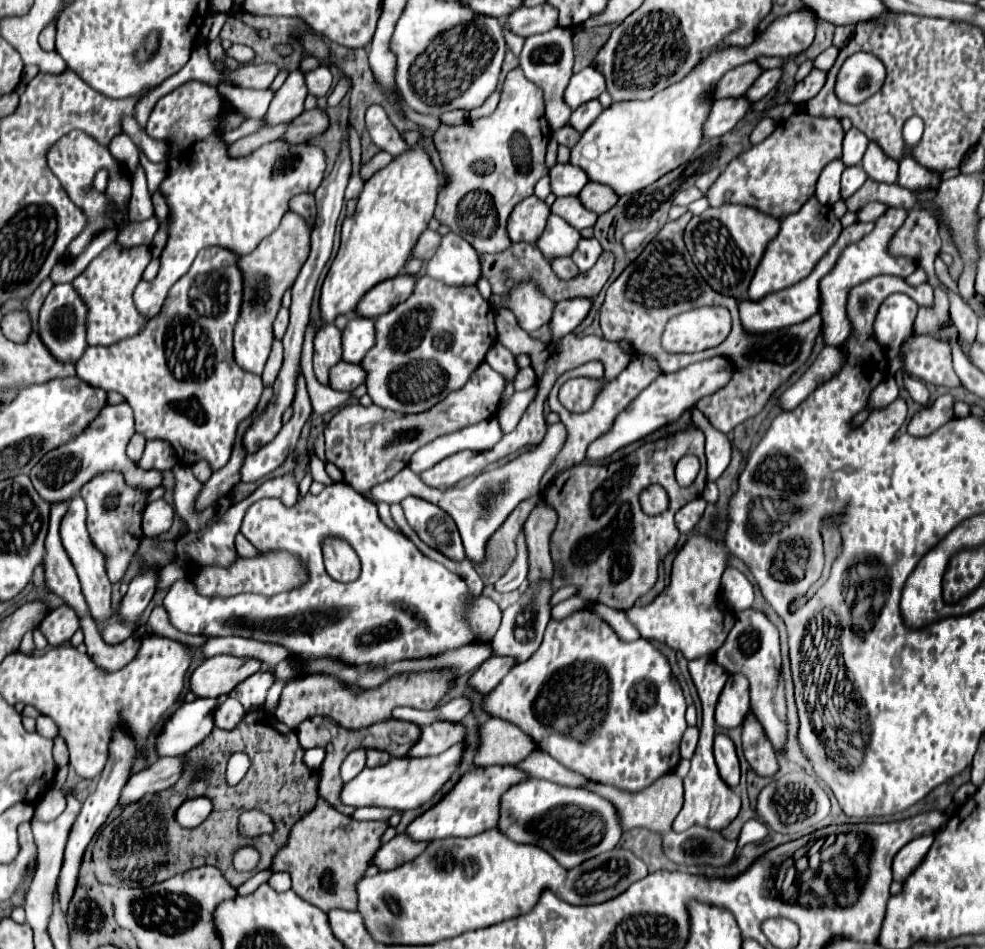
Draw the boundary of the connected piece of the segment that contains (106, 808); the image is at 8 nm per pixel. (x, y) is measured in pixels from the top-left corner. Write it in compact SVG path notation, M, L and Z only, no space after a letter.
M115 732L115 738L113 738L113 744L111 744L111 756L109 756L109 762L99 778L99 784L95 788L93 794L89 794L89 798L85 800L73 828L71 828L71 834L69 834L69 840L67 840L67 848L65 848L65 862L63 862L63 868L61 868L61 876L59 876L59 886L57 886L57 894L59 894L59 906L63 910L63 914L67 912L67 906L69 906L69 900L77 888L77 880L79 880L79 872L81 872L81 864L83 864L83 854L89 846L89 842L93 840L95 832L105 824L107 816L111 814L111 810L117 806L119 802L119 796L121 796L121 788L125 786L127 778L129 778L129 772L131 772L131 766L133 766L133 760L135 760L135 752L137 752L137 746L133 742L131 736L123 734L123 732Z

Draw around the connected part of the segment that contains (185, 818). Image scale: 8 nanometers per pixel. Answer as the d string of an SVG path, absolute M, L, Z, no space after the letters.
M205 796L191 798L177 810L177 822L185 828L197 828L203 824L205 818L209 818L213 812L213 802Z

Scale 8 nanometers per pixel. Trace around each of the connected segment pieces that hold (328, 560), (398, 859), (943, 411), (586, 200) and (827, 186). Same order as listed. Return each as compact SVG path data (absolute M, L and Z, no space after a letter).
M325 540L323 544L325 568L339 582L351 582L359 576L359 558L343 540Z
M397 834L391 842L379 848L379 852L373 858L373 864L379 866L379 870L393 870L417 858L421 852L425 852L427 846L429 842L417 842L409 834Z
M943 394L931 406L921 408L913 420L909 422L911 436L929 436L937 428L941 428L949 418L953 418L953 396Z
M589 182L581 194L579 194L581 204L595 212L595 214L605 214L609 208L613 208L613 204L617 204L619 196L613 194L613 188L605 186L605 184L597 184L597 182Z
M839 158L831 160L821 170L821 176L817 180L817 192L815 192L821 204L835 204L839 200L839 178L841 178L843 170L845 170L845 166Z

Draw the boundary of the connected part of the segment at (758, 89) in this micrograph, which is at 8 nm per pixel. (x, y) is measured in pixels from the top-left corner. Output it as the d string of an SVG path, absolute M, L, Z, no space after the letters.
M781 68L765 70L765 72L755 80L755 84L747 90L747 98L749 98L751 102L761 100L765 94L769 94L769 92L777 86L777 82L781 80L781 76L783 76L783 70L781 70Z

